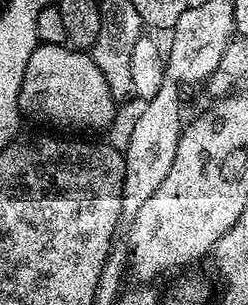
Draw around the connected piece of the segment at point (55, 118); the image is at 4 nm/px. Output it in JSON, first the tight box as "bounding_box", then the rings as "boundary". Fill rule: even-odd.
{"bounding_box":[19,43,117,131],"boundary":[[[42,43],[36,44],[33,55],[29,55],[29,63],[25,67],[25,75],[21,83],[21,91],[19,92],[19,108],[24,114],[27,113],[31,117],[36,117],[39,121],[44,121],[47,125],[56,125],[56,130],[67,131],[63,129],[99,129],[99,131],[106,131],[110,125],[113,115],[117,108],[117,102],[113,95],[110,93],[109,84],[106,83],[105,75],[101,73],[101,69],[97,67],[97,63],[91,57],[90,52],[80,51],[74,47],[67,45],[44,45]]]}

